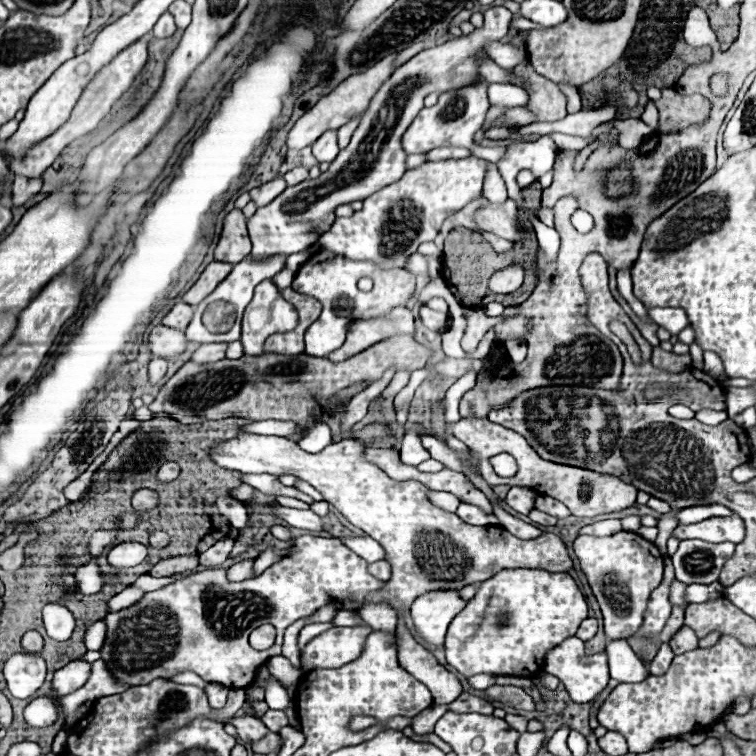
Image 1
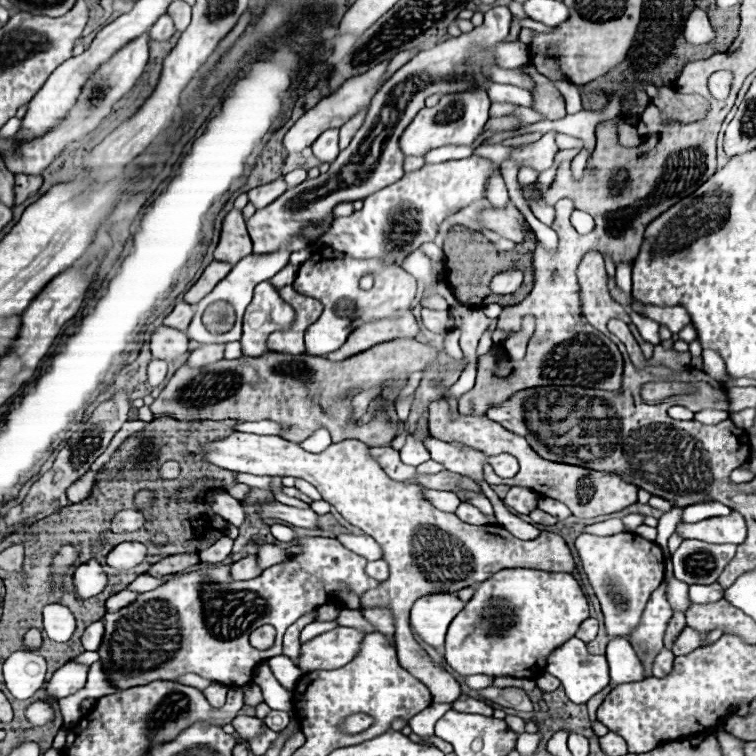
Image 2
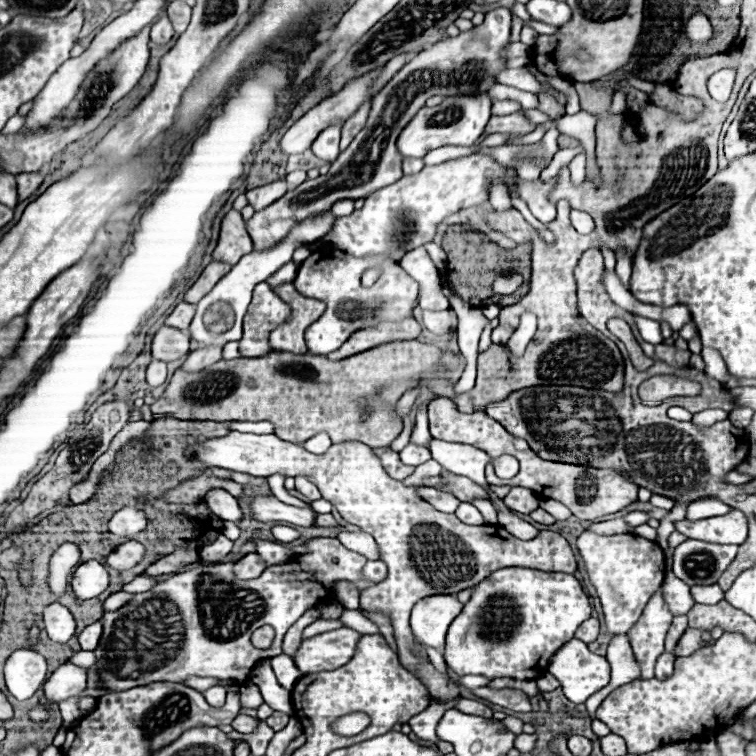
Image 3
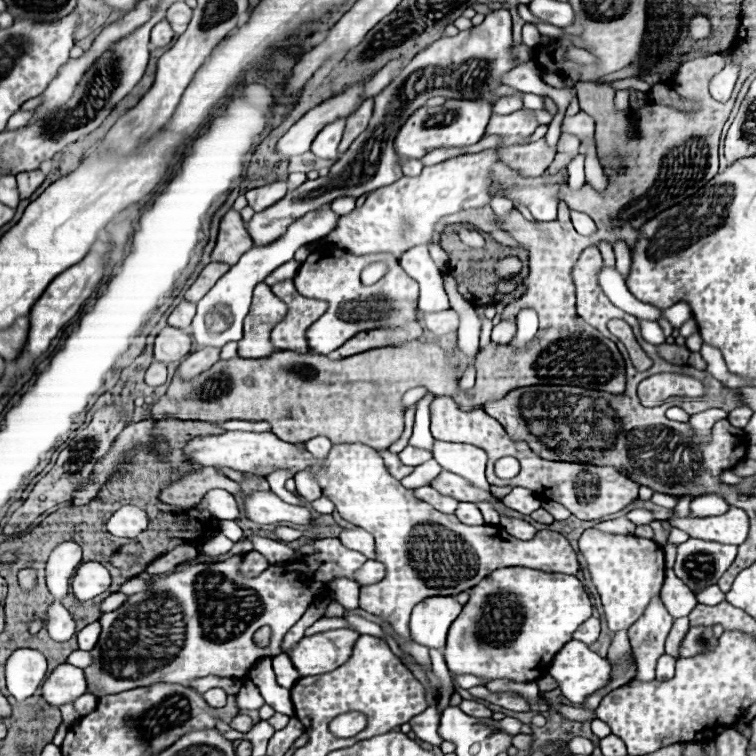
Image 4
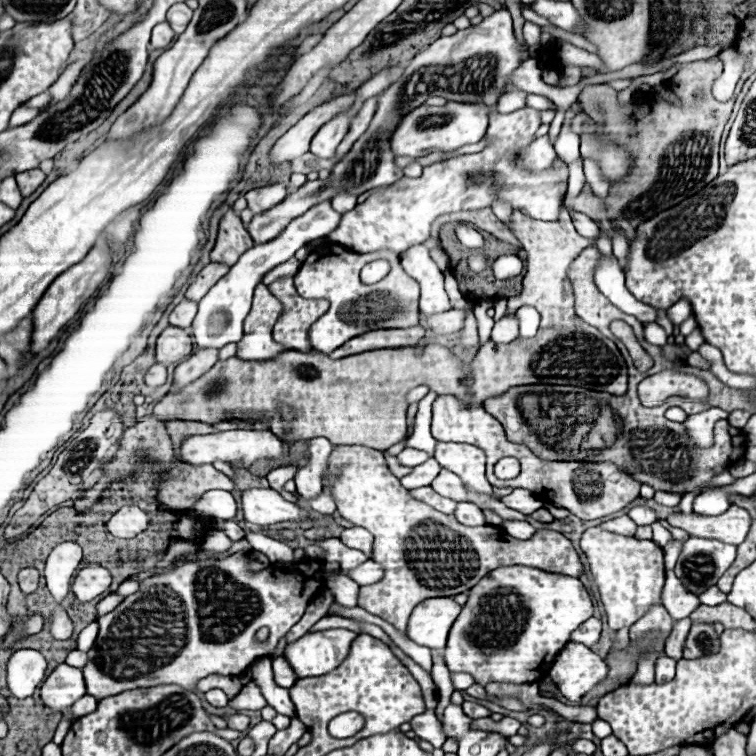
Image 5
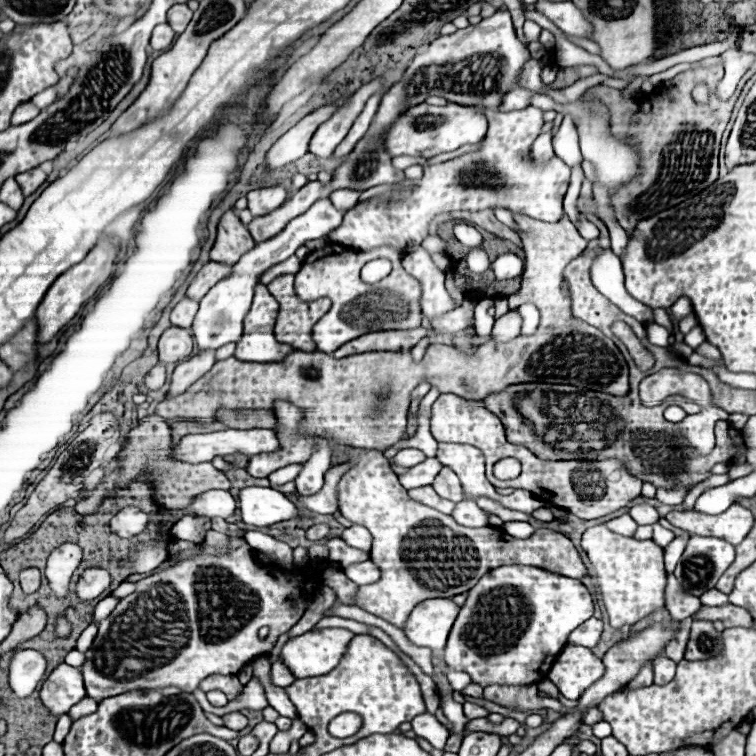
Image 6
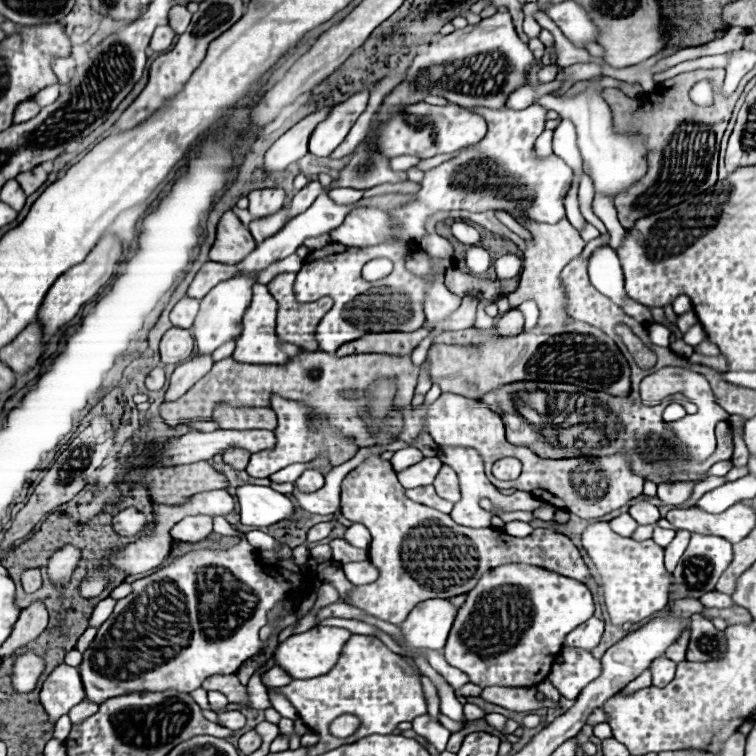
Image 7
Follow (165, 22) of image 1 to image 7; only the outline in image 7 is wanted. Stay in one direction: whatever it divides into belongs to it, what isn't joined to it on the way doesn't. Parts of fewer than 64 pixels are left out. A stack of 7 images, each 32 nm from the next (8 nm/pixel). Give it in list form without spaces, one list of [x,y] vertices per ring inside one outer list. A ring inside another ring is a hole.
[[[169,25],[156,28],[156,32],[153,33],[150,40],[150,50],[152,52],[166,52],[172,46],[174,36],[176,34],[174,34],[174,30]]]

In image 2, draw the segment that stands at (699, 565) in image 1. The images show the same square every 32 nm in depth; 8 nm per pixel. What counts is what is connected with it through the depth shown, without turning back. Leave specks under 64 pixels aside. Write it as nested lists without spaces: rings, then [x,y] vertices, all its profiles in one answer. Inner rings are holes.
[[[684,540],[672,554],[674,576],[686,584],[714,584],[734,554],[734,544]]]

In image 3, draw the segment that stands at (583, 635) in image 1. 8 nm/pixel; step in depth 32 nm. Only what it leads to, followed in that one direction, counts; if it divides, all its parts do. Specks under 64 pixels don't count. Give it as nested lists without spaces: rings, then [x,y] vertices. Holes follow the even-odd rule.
[[[588,618],[586,622],[580,624],[580,628],[578,628],[578,632],[574,634],[574,638],[590,644],[590,642],[594,642],[594,640],[598,638],[598,632],[600,632],[600,622],[598,622],[596,618]]]

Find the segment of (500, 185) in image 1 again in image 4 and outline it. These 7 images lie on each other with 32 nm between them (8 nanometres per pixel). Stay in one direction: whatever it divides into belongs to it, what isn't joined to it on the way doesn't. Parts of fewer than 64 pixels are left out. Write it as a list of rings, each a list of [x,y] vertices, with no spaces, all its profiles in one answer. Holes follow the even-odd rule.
[[[496,194],[494,198],[492,198],[492,202],[490,202],[490,206],[492,206],[492,210],[494,210],[494,214],[496,214],[496,216],[500,216],[500,218],[502,218],[502,216],[506,216],[506,214],[508,214],[508,212],[510,212],[510,210],[514,208],[510,200],[506,200],[504,196],[498,196],[498,194]]]

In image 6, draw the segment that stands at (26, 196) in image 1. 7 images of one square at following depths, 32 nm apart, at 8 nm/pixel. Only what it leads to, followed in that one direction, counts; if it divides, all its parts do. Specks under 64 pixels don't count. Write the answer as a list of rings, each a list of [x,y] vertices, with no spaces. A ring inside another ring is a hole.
[[[34,168],[32,172],[18,174],[16,180],[18,180],[18,184],[20,184],[24,196],[30,196],[32,192],[36,192],[36,190],[42,186],[42,182],[46,180],[46,172],[42,172],[40,168]]]

